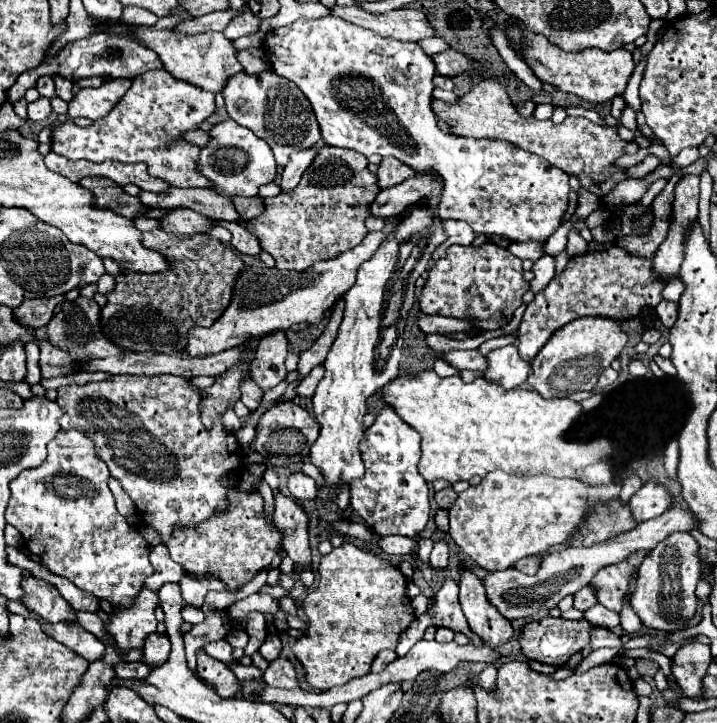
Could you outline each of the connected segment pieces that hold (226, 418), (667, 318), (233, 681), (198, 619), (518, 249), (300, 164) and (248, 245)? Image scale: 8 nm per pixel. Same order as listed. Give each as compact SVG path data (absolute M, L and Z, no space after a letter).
M232 407L227 408L226 412L222 416L224 427L232 433L236 433L240 427L240 419L236 416Z
M662 300L658 306L656 306L656 314L658 318L662 320L662 324L666 328L672 328L674 322L676 322L676 316L678 316L678 304L676 302L666 302Z
M198 650L198 676L208 682L224 699L240 696L238 678L222 662L210 658L204 650Z
M184 607L182 612L182 617L185 622L191 623L192 625L199 624L204 621L205 615L203 611L198 609L189 609L189 607Z
M526 240L526 242L512 242L508 246L508 250L512 254L516 254L522 260L538 260L544 256L544 242L536 242L536 240Z
M312 148L312 150L298 150L298 152L290 154L290 160L284 166L284 172L282 172L282 178L280 178L282 190L292 190L292 188L298 186L304 170L312 164L316 154L318 154L316 148Z
M214 220L214 225L224 226L224 228L228 228L228 230L232 232L232 246L234 246L238 252L242 252L242 254L252 254L252 256L260 254L262 248L260 248L258 238L256 238L252 232L248 232L244 226L240 226L240 224L236 224L236 222L222 220Z

